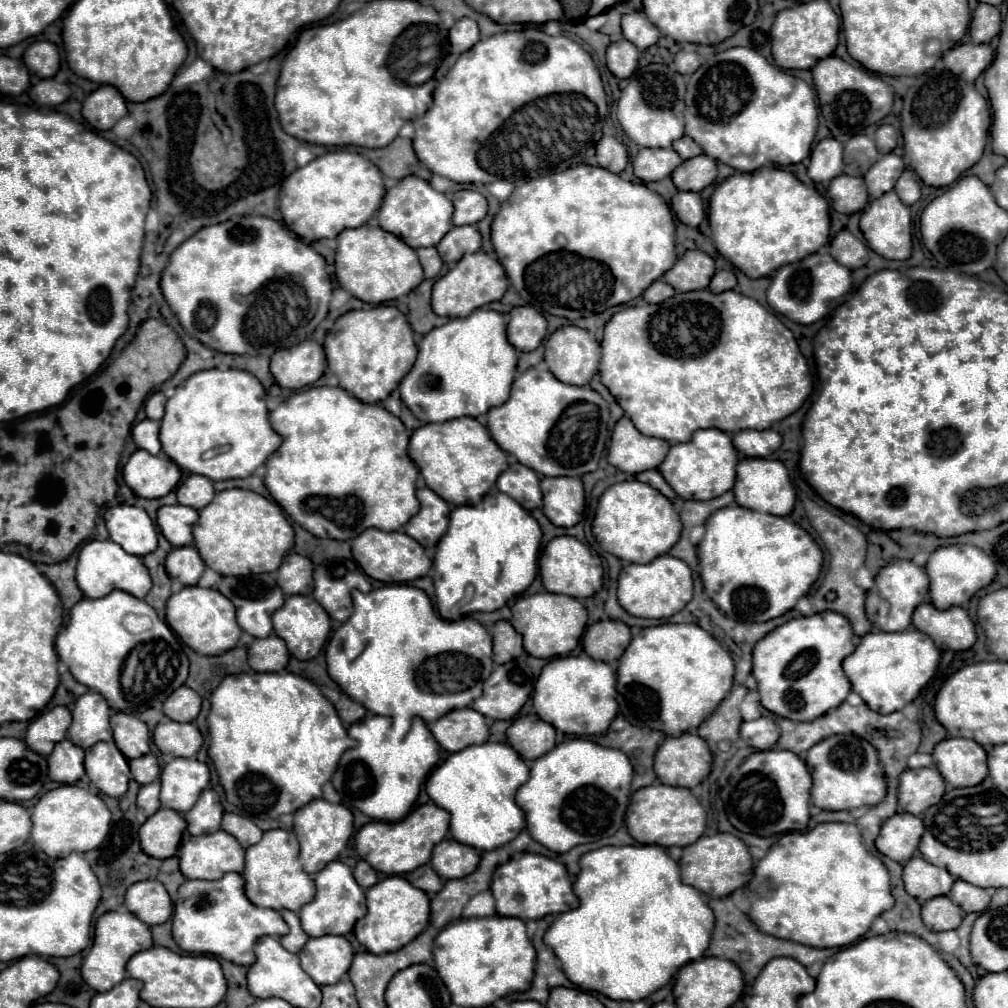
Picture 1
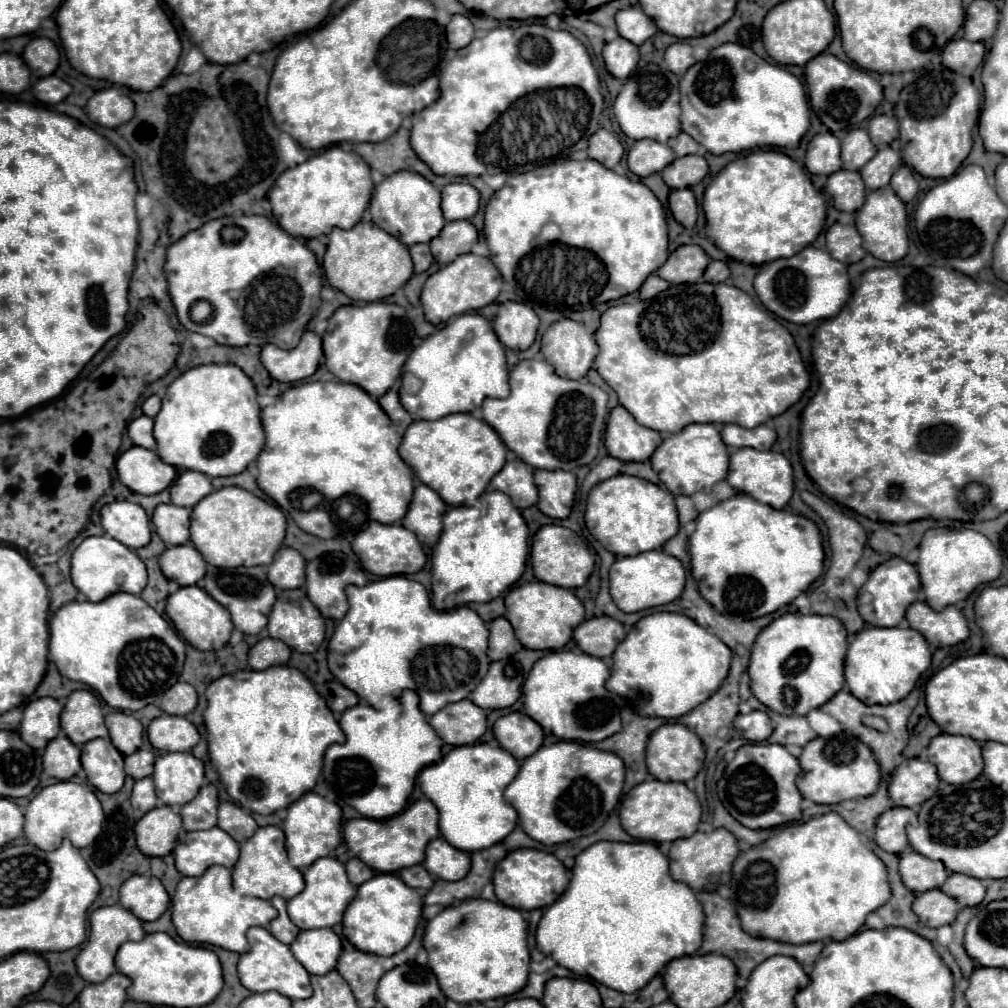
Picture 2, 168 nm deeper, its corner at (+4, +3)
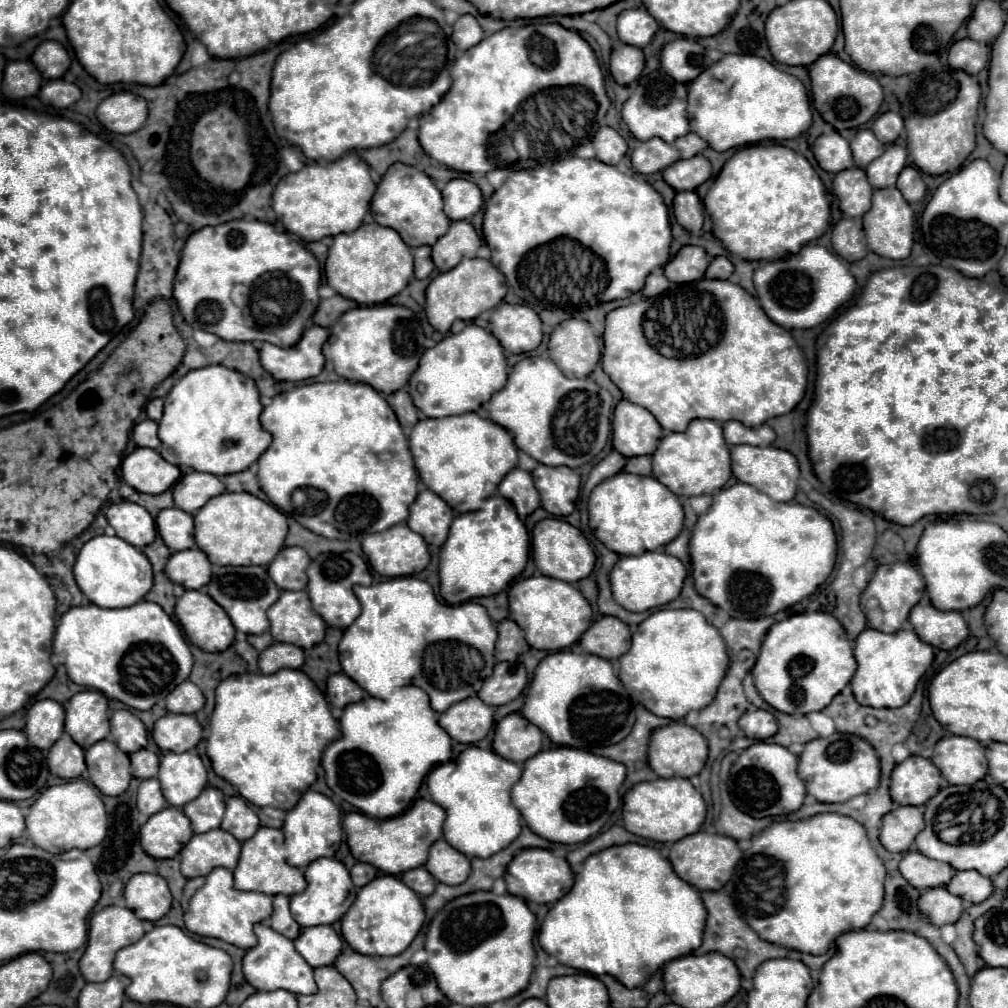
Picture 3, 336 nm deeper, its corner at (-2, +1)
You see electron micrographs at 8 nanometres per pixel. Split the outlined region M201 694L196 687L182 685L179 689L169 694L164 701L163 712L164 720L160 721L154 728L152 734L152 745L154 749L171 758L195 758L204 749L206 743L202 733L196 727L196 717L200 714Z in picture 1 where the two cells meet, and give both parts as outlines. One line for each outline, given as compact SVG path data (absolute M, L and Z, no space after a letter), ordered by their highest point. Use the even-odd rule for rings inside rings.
M184 684L169 694L162 710L165 718L172 719L172 721L193 723L200 714L200 708L200 691L196 687Z
M164 718L154 728L152 745L171 758L195 758L206 743L195 722L176 722Z

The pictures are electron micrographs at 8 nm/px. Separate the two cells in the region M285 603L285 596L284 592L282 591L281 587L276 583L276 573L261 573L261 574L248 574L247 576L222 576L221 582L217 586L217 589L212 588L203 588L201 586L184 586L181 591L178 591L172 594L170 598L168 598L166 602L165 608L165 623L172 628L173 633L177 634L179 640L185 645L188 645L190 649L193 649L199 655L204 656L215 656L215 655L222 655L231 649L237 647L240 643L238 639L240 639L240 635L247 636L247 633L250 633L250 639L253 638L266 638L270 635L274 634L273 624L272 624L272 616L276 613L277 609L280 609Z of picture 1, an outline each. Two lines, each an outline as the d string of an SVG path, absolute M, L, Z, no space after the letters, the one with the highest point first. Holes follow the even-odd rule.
M276 573L248 574L247 576L222 576L217 586L224 597L232 601L238 626L250 639L266 638L274 634L272 616L285 603L284 592L276 583Z
M184 586L166 602L165 623L177 634L179 640L199 655L222 655L237 647L243 629L238 626L232 601L220 591L201 586Z

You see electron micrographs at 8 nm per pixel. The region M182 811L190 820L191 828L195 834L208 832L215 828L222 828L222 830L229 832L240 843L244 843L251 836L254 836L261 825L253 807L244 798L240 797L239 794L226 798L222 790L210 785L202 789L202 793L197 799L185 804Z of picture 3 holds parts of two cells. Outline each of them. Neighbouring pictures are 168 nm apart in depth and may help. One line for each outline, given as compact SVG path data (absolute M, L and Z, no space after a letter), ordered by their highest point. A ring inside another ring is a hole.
M207 785L197 799L182 808L195 834L219 828L225 813L225 794L219 788Z
M239 794L226 798L225 813L219 828L229 832L240 843L244 843L254 836L260 825L253 807Z

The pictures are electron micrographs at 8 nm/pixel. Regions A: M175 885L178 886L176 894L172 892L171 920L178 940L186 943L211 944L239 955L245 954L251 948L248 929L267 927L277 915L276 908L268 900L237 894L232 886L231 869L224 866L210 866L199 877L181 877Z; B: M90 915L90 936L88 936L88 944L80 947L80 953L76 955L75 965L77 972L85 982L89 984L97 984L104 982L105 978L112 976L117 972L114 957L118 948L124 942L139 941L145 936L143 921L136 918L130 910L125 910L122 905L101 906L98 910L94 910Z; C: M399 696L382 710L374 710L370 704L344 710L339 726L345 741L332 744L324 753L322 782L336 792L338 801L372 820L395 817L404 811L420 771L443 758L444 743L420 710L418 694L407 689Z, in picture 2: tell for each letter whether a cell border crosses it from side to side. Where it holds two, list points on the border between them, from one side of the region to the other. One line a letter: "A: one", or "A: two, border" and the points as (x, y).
A: one
B: one
C: one

